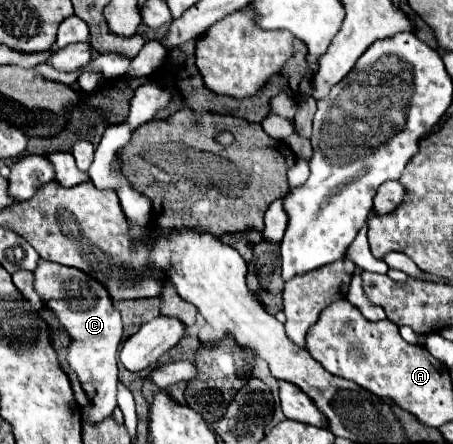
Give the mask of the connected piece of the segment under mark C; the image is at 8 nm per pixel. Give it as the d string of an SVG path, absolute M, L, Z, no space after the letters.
M40 260L34 270L34 288L38 290L44 304L54 310L62 326L72 336L72 344L68 348L68 362L72 370L78 374L88 400L92 402L90 422L102 422L116 408L116 386L118 386L118 368L116 356L118 346L122 342L122 320L120 312L112 306L112 300L106 288L76 268L66 268L48 260Z

